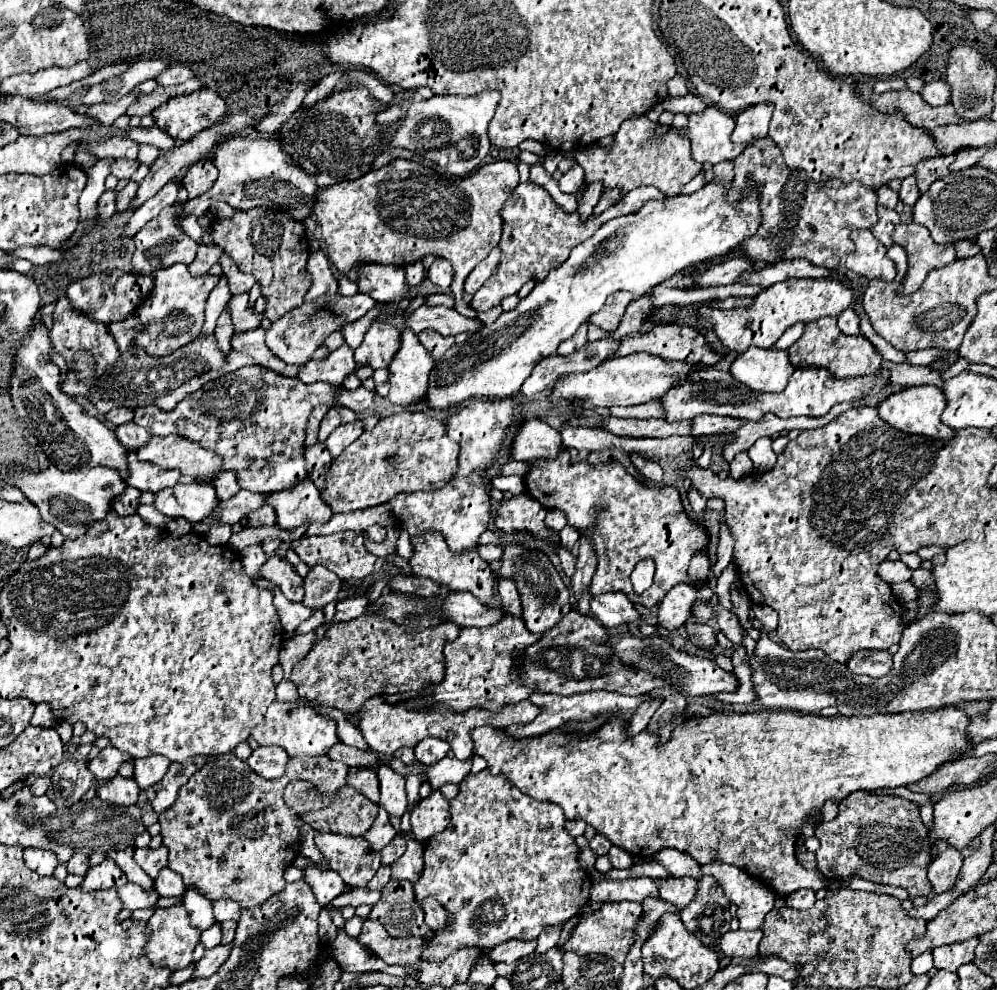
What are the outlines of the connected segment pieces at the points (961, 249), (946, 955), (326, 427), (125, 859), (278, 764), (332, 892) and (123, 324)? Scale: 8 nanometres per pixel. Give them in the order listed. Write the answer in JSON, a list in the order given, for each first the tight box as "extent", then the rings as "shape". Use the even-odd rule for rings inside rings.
[{"extent":[956,241,980,259],"shape":[[[956,241],[956,251],[958,251],[958,257],[960,259],[966,259],[966,257],[974,257],[980,253],[980,247],[976,245],[976,241]]]},{"extent":[932,937,978,971],"shape":[[[978,937],[946,947],[938,947],[932,951],[934,957],[934,967],[936,969],[946,969],[946,971],[956,971],[960,965],[970,963],[974,959],[974,949],[978,945]]]},{"extent":[318,405,358,443],"shape":[[[334,405],[328,409],[328,413],[324,415],[322,423],[320,423],[320,433],[318,433],[318,439],[324,443],[330,433],[338,427],[338,425],[344,425],[344,423],[354,423],[358,419],[358,415],[346,407],[340,407],[340,405]]]},{"extent":[108,847,152,889],"shape":[[[126,847],[122,851],[116,851],[116,849],[110,849],[108,851],[108,857],[112,861],[116,861],[116,865],[126,873],[128,881],[132,883],[138,883],[138,885],[144,885],[146,889],[152,889],[152,879],[142,871],[142,867],[132,859],[132,853],[134,853],[134,847]]]},{"extent":[246,745,290,779],"shape":[[[274,745],[274,747],[256,747],[246,763],[260,777],[278,779],[278,777],[282,777],[288,759],[290,757],[286,757],[286,751],[282,747]]]},{"extent":[306,867,346,907],"shape":[[[306,867],[306,881],[314,889],[314,895],[322,907],[326,907],[334,897],[346,891],[346,883],[336,871],[322,871],[316,867]]]},{"extent":[110,319,142,355],"shape":[[[126,319],[126,321],[116,321],[110,323],[110,333],[116,339],[120,355],[124,355],[132,345],[134,345],[134,331],[142,329],[142,323],[138,319]]]}]

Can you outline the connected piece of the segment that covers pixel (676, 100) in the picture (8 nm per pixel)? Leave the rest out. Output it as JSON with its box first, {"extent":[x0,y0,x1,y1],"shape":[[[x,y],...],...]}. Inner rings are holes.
{"extent":[662,93,706,115],"shape":[[[688,93],[688,95],[684,95],[684,97],[668,97],[662,105],[664,105],[666,111],[672,111],[672,113],[684,113],[684,115],[698,113],[700,109],[706,107],[704,99],[702,99],[700,95],[694,95],[694,93]]]}

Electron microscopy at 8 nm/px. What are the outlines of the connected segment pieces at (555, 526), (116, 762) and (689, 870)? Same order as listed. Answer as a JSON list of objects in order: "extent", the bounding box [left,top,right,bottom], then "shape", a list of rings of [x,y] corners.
[{"extent":[548,511,566,531],"shape":[[[548,511],[548,527],[552,529],[552,531],[562,531],[564,527],[566,527],[566,517],[564,517],[564,513],[562,511]]]},{"extent":[88,747,134,783],"shape":[[[106,747],[106,749],[100,751],[100,755],[96,759],[92,759],[88,763],[88,767],[94,773],[96,781],[106,783],[106,781],[110,781],[112,777],[118,775],[120,765],[126,763],[126,761],[134,761],[132,755],[128,755],[124,751],[118,751],[116,747]]]},{"extent":[656,849,700,879],"shape":[[[662,849],[656,853],[656,859],[674,875],[674,877],[694,877],[700,879],[700,865],[684,851],[678,849]]]}]

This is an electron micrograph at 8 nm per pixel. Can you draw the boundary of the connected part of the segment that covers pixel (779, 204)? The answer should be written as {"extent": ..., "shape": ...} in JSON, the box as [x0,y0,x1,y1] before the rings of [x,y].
{"extent":[734,137,878,269],"shape":[[[770,137],[752,139],[744,153],[736,157],[734,177],[742,181],[746,173],[762,177],[762,213],[766,213],[766,221],[758,227],[758,233],[740,249],[754,261],[778,263],[806,259],[814,265],[836,269],[842,257],[854,249],[848,237],[850,231],[868,229],[878,219],[874,189],[860,185],[858,181],[844,183],[840,179],[826,181],[820,187],[806,175],[806,171],[790,169],[786,165],[778,145],[774,145]]]}

